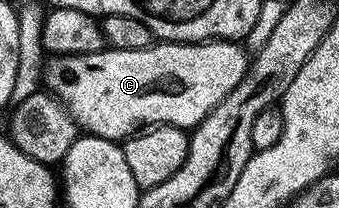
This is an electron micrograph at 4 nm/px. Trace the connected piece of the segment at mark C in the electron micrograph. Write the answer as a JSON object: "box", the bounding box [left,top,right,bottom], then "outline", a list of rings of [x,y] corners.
{"box":[44,40,248,140],"outline":[[[215,40],[212,42],[168,42],[159,41],[146,50],[116,50],[107,48],[97,50],[91,54],[68,54],[65,56],[54,56],[45,63],[44,66],[44,86],[49,93],[61,102],[62,106],[69,114],[74,117],[75,122],[87,135],[109,138],[113,140],[125,140],[141,131],[143,128],[153,127],[155,124],[160,126],[181,126],[183,128],[193,128],[202,122],[232,92],[246,75],[248,65],[248,54],[237,41],[234,40]]]}

